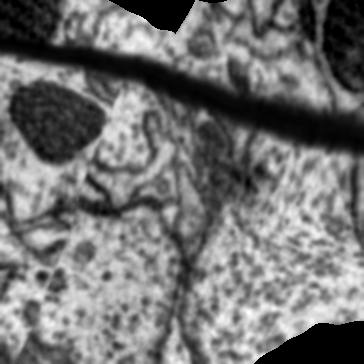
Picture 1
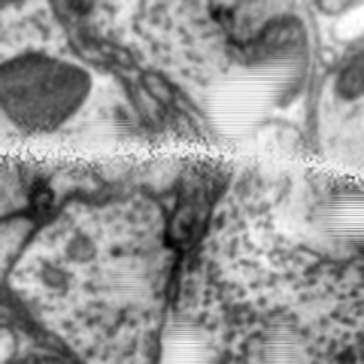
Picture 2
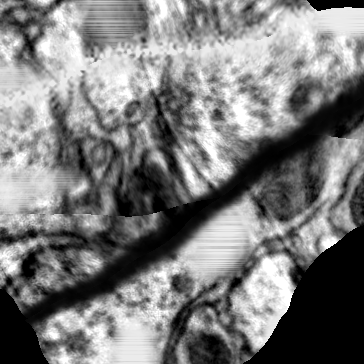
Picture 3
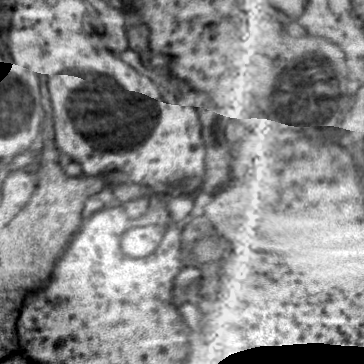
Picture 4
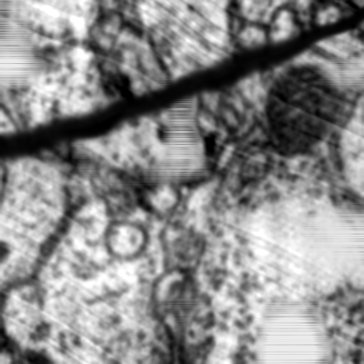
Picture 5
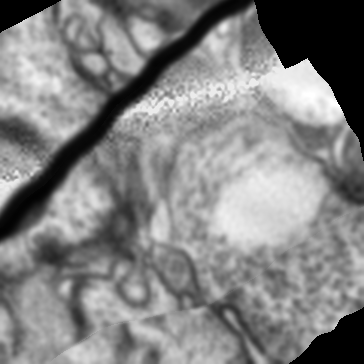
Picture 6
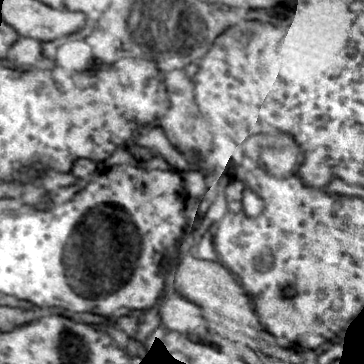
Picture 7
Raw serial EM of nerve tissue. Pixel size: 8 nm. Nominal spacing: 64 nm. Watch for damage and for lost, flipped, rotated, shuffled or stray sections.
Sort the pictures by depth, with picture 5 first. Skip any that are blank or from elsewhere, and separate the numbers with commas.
5, 4, 6, 7, 2, 1, 3

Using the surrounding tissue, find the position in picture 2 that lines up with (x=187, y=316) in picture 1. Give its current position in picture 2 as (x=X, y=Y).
(x=181, y=303)

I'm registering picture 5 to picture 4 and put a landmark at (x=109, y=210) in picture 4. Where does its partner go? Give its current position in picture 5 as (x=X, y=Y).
(x=90, y=201)

